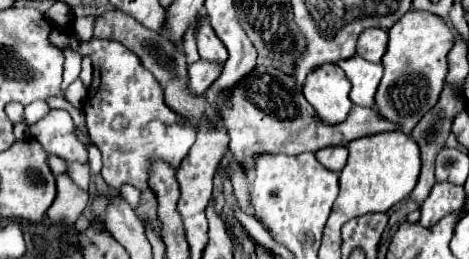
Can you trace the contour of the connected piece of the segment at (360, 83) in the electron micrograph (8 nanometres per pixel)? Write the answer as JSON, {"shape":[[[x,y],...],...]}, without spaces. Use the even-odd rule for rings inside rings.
{"shape":[[[361,56],[339,60],[337,66],[347,74],[347,78],[353,84],[351,94],[349,94],[351,102],[357,106],[373,106],[373,96],[383,76],[383,66],[367,62]]]}

